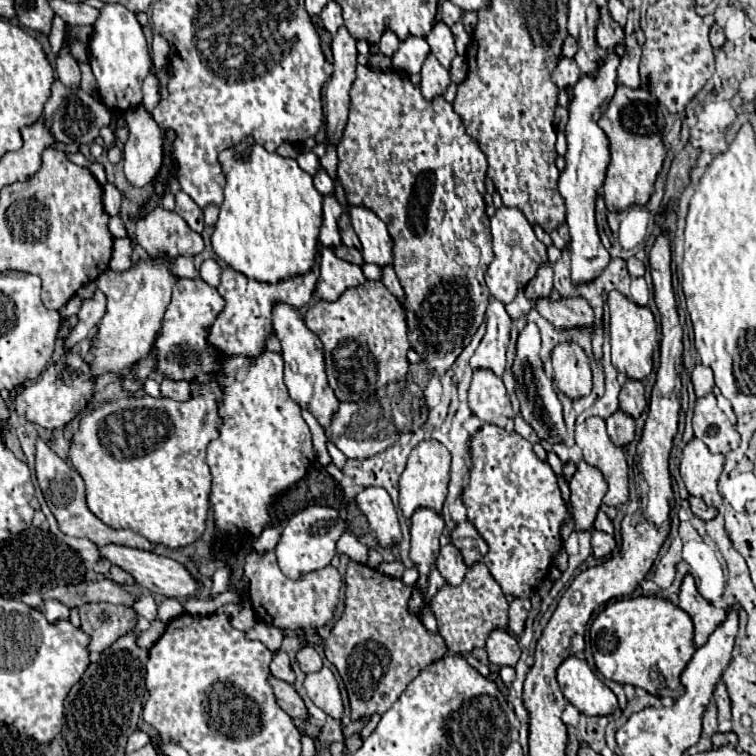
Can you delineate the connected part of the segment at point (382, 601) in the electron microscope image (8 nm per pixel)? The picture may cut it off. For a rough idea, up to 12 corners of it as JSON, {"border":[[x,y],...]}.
{"border":[[349,561],[325,639],[361,721],[447,647],[413,587]]}

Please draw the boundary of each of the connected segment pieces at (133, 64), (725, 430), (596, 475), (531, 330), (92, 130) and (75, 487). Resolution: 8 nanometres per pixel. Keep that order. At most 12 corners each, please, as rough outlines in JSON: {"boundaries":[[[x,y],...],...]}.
{"boundaries":[[[101,9],[89,65],[113,113],[141,105],[151,71],[133,11]],[[713,393],[697,399],[695,437],[711,453],[729,453],[741,441]],[[577,463],[571,479],[575,531],[593,527],[607,483],[595,467]],[[527,323],[513,373],[521,415],[549,443],[565,439],[561,401],[539,367],[541,337]],[[51,85],[45,123],[61,143],[91,143],[111,113],[85,91]],[[37,439],[37,481],[59,529],[99,545],[151,551],[85,503],[81,475]]]}

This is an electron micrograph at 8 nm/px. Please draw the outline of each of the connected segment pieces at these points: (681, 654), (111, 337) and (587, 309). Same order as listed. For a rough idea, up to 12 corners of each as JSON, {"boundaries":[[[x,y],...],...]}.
{"boundaries":[[[657,595],[591,625],[605,679],[679,699],[691,617]],[[143,259],[97,287],[107,313],[91,339],[95,379],[153,349],[177,277]],[[583,297],[543,299],[535,309],[559,331],[585,329],[595,313]]]}

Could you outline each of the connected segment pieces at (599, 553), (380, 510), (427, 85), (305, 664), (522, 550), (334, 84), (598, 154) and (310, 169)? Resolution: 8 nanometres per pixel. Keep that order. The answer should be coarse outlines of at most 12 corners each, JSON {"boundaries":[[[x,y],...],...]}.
{"boundaries":[[[593,531],[591,547],[597,559],[611,555],[615,537]],[[363,487],[357,507],[383,547],[401,541],[397,513],[383,487]],[[429,55],[421,69],[427,101],[449,87],[449,71]],[[311,645],[301,647],[295,657],[303,673],[315,673],[323,665]],[[483,425],[463,491],[505,593],[529,599],[571,517],[521,435]],[[333,37],[333,75],[325,91],[329,143],[341,141],[356,78],[357,40]],[[609,51],[595,79],[573,87],[559,177],[573,285],[609,263],[595,199],[609,139],[597,121],[617,89]],[[301,153],[299,167],[315,175],[319,171],[319,157],[315,153]]]}

